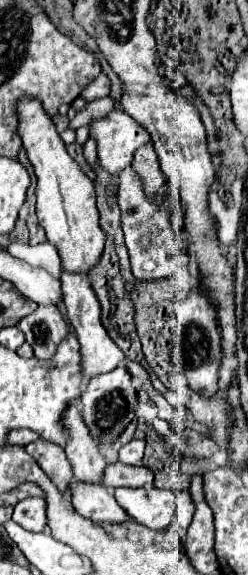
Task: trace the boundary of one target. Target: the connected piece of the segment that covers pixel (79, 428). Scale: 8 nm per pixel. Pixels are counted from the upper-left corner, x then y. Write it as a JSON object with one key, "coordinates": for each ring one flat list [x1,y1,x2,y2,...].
{"coordinates":[[72,404,64,414,64,426,70,432,70,440,66,444,66,456,72,462,74,480,88,484,102,484,102,474,106,468,104,456,98,452,98,444,88,434,84,426,80,404]]}

